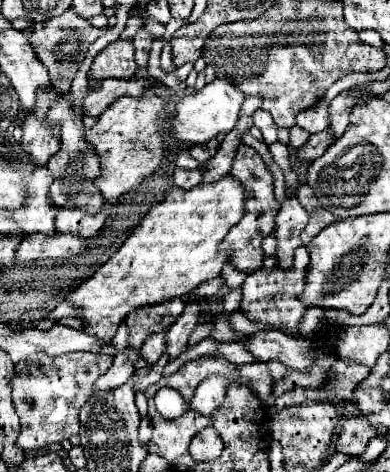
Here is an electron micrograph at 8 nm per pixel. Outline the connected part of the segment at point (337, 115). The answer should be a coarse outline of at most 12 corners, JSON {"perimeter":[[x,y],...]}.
{"perimeter":[[341,92],[329,104],[329,130],[341,138],[349,110],[371,94]]}

